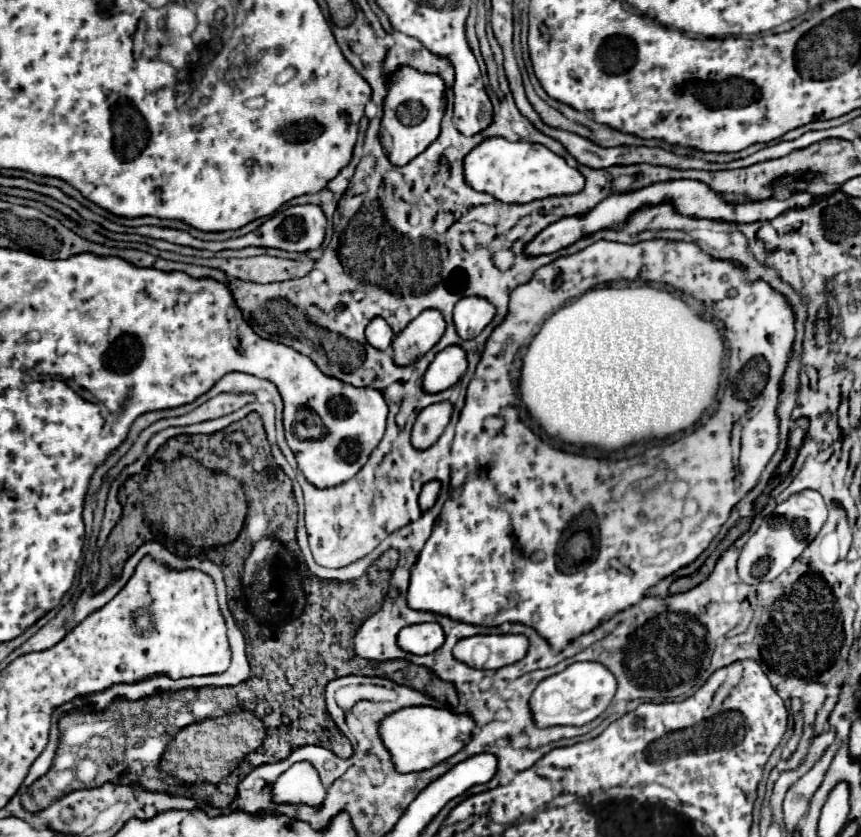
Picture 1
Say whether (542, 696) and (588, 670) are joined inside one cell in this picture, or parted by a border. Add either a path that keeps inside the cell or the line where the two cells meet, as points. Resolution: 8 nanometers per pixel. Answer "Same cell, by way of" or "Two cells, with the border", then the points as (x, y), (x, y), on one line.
Same cell, by way of (539, 691), (553, 686), (570, 693)

